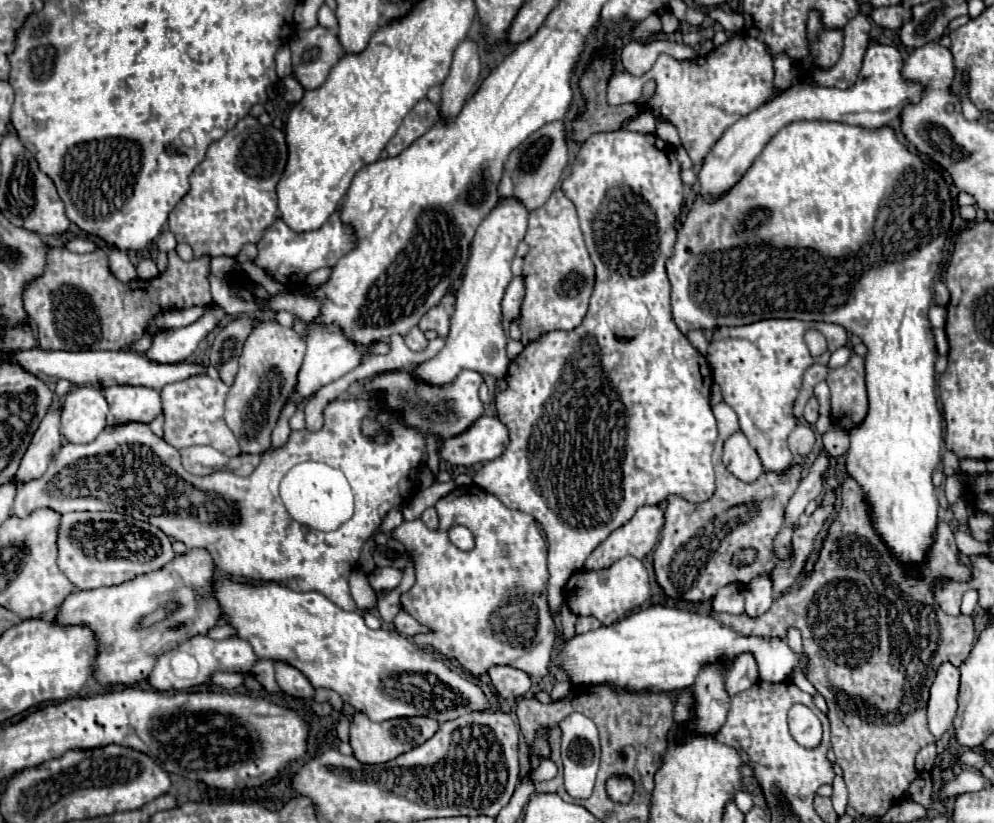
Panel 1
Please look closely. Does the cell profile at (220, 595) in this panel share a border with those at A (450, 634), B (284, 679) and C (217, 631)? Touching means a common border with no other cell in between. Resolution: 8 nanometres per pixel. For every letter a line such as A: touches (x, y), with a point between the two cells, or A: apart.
A: touches (421, 647)
B: touches (297, 670)
C: touches (229, 624)

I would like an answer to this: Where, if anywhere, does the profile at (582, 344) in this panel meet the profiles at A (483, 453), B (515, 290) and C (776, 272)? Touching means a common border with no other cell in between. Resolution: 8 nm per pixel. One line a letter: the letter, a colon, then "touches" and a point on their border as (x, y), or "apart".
A: touches (507, 443)
B: apart
C: touches (670, 284)

